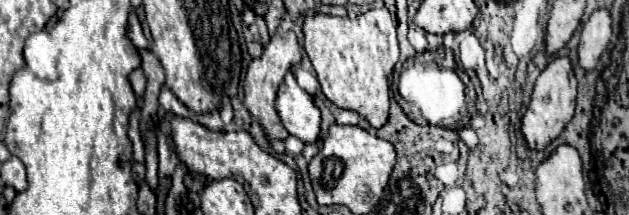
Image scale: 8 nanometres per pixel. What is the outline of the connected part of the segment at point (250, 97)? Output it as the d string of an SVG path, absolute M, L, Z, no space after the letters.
M278 28L276 34L272 36L272 40L264 46L262 56L250 62L246 78L244 78L244 100L242 100L242 104L248 108L248 112L254 118L258 118L258 122L264 128L266 138L270 142L286 140L290 136L288 130L280 124L278 112L274 108L274 100L276 100L276 88L280 86L280 80L284 78L284 72L288 72L288 68L292 68L296 62L300 62L300 46L296 42L294 32L284 32L282 28Z

